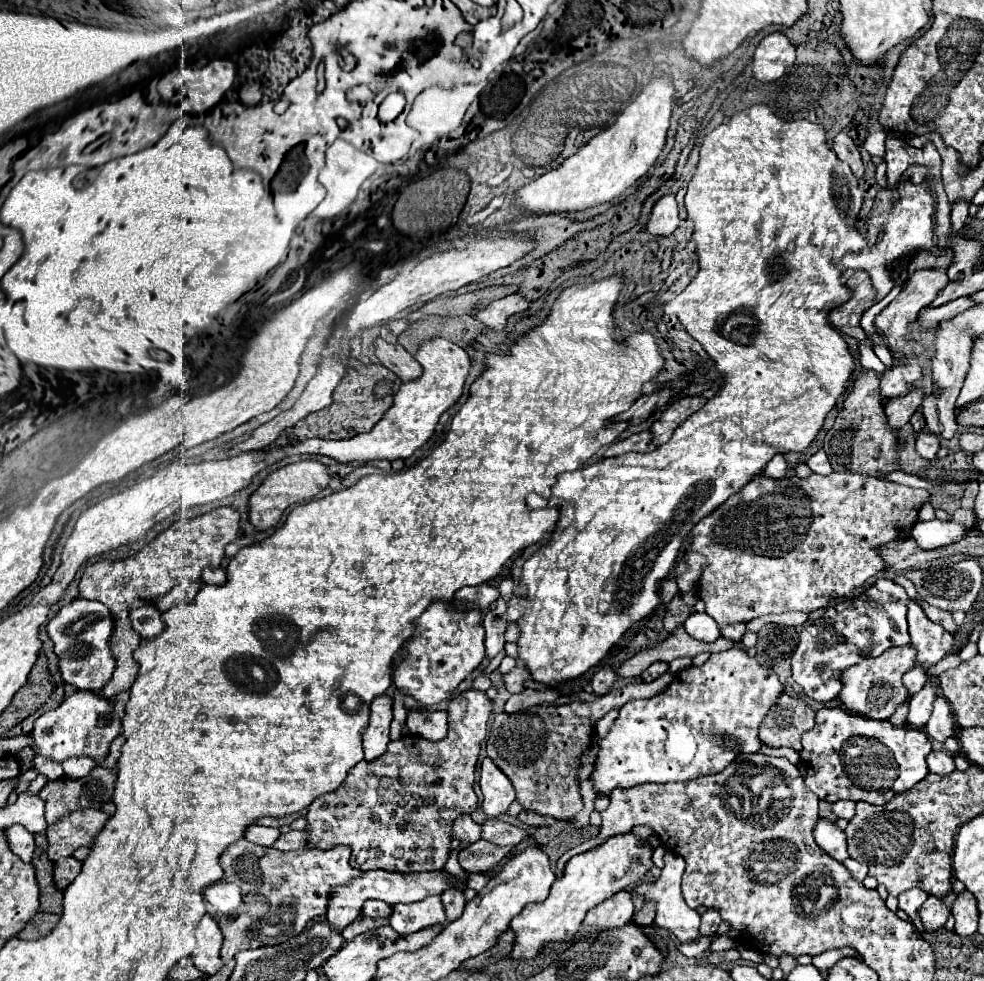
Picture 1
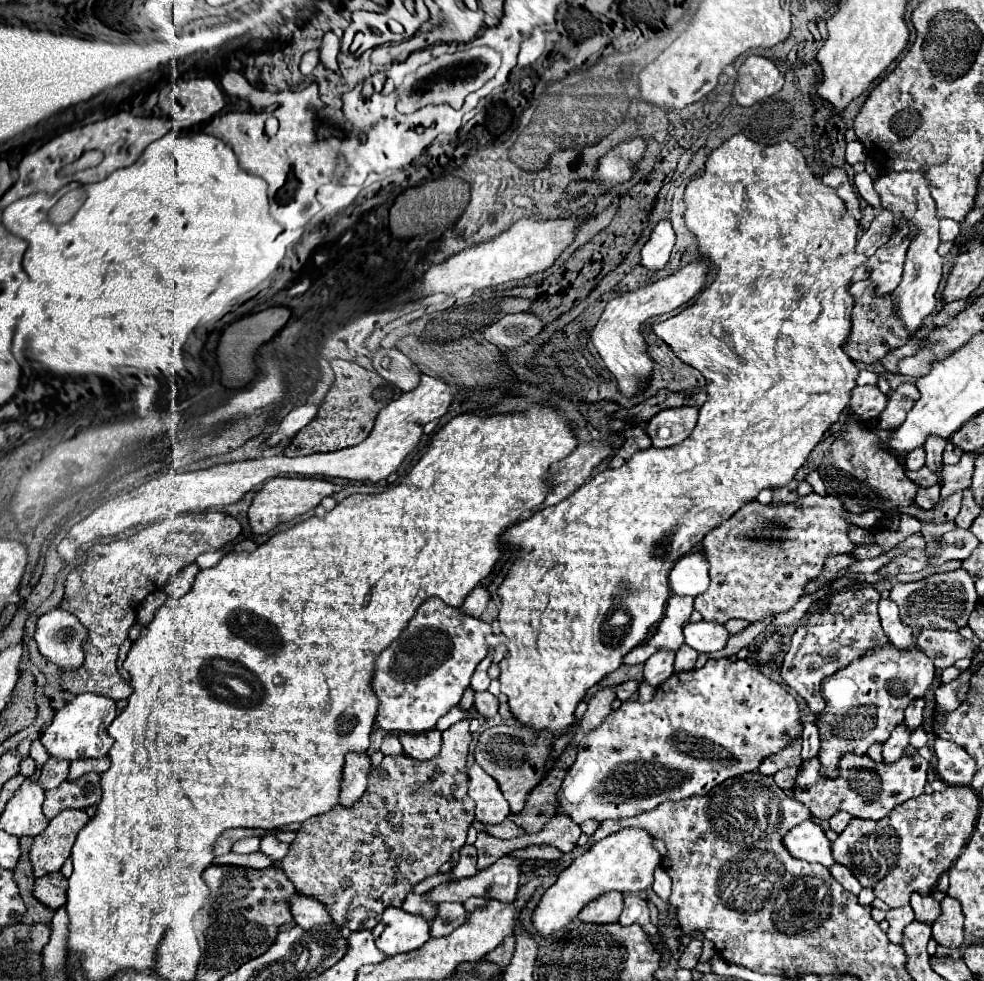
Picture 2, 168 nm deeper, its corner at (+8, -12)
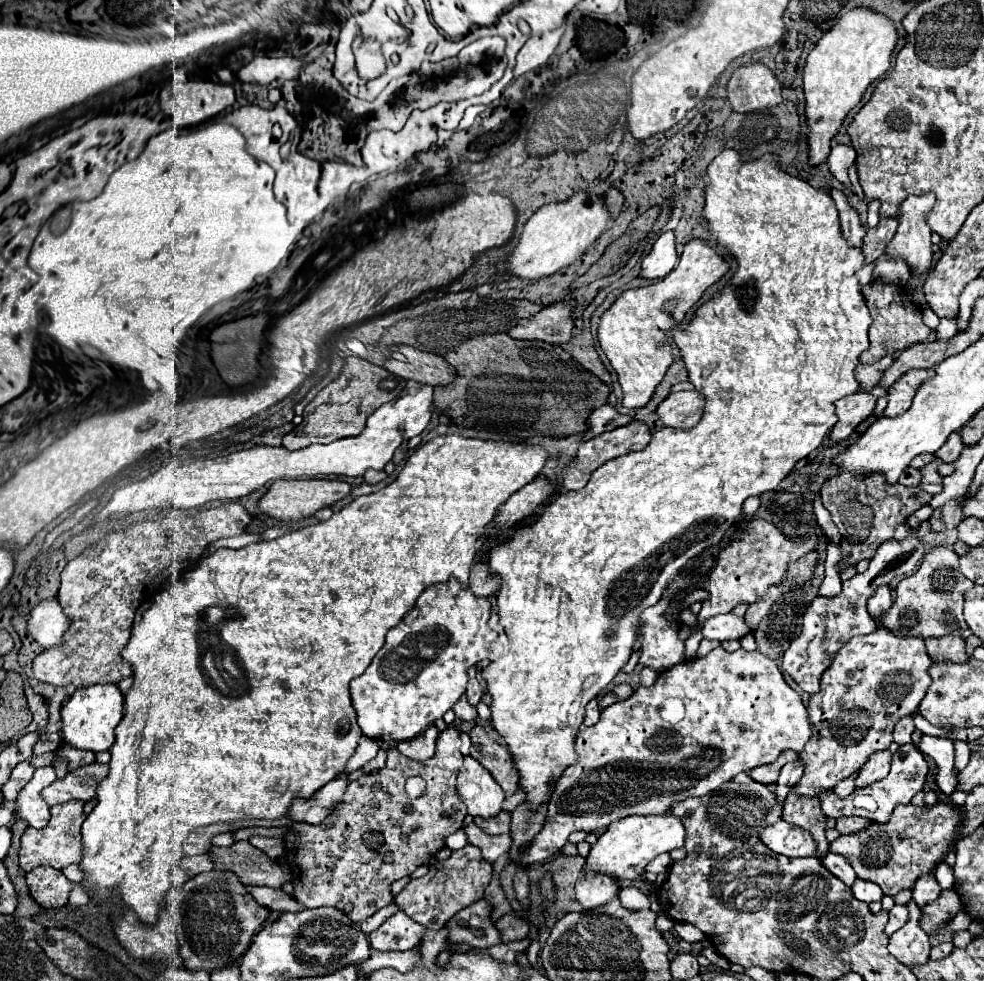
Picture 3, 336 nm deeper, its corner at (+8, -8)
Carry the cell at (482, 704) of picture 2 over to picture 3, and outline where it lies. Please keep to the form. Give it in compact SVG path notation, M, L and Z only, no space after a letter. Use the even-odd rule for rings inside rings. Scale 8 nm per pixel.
M463 694L463 698L459 698L459 702L453 706L453 710L455 710L457 718L461 718L461 720L473 722L477 718L477 708L467 702L467 696L465 694Z

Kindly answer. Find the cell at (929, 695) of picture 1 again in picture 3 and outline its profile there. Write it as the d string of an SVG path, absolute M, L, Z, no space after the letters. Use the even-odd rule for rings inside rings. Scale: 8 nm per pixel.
M891 750L875 752L867 760L867 764L861 768L855 786L867 786L867 784L873 784L873 782L885 778L889 774L889 768L891 768Z

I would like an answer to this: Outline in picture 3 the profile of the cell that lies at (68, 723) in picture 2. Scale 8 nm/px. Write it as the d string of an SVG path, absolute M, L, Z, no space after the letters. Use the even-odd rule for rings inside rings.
M97 684L79 688L67 704L61 708L61 738L73 748L83 748L91 752L109 750L115 742L115 726L123 718L123 694L115 684Z

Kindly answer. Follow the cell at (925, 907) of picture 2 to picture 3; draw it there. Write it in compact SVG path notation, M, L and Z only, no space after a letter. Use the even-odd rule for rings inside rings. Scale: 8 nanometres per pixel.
M929 874L919 878L919 882L915 882L913 886L913 900L919 904L919 908L927 906L927 902L933 902L939 894L941 894L941 886L937 884L935 876Z

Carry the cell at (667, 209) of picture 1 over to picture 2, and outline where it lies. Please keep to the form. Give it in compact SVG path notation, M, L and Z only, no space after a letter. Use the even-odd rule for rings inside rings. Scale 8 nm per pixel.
M661 220L651 232L649 242L641 250L641 264L647 270L663 270L669 262L675 244L675 232L669 220Z

